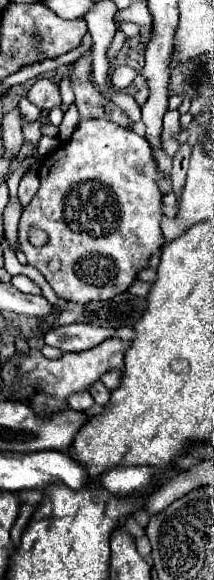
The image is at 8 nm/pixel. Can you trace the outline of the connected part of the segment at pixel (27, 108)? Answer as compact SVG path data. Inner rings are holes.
M26 96L21 97L18 106L24 118L29 122L33 122L41 116L42 111L31 103Z

